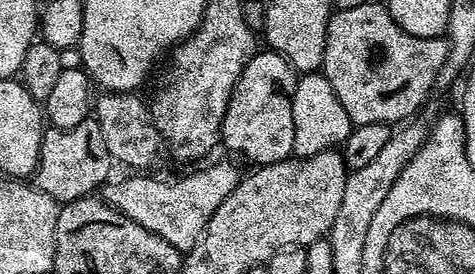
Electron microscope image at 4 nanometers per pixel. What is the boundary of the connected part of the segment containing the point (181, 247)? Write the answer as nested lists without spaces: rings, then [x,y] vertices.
[[[209,164],[178,180],[156,180],[149,175],[153,174],[129,174],[126,180],[121,180],[118,184],[106,183],[103,199],[106,204],[131,218],[131,222],[139,222],[139,226],[163,238],[182,254],[197,245],[209,219],[215,214],[215,210],[219,210],[219,206],[223,206],[239,179],[239,173],[233,164]]]

